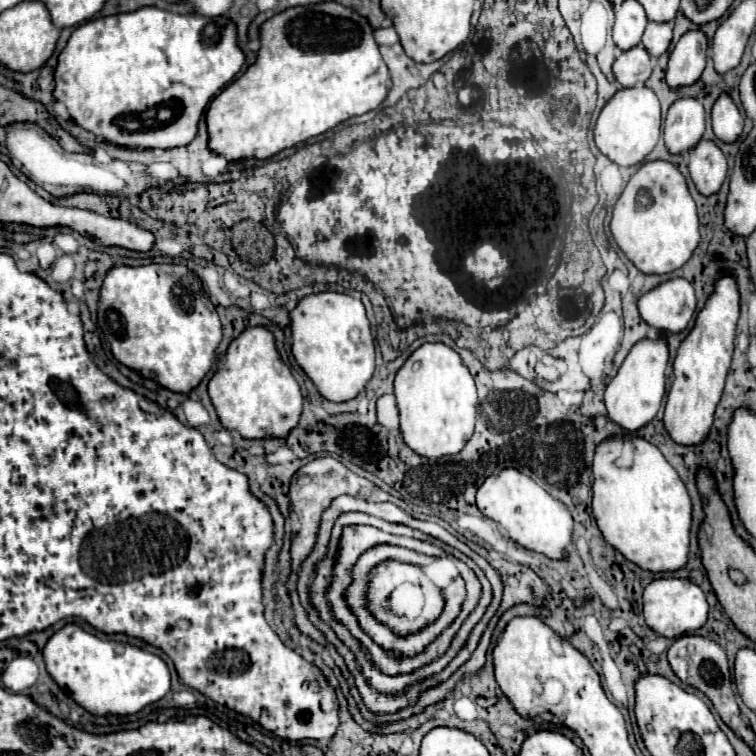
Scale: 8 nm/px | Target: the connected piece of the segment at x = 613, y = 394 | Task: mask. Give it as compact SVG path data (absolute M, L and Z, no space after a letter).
M646 338L634 344L630 354L622 362L618 374L606 386L604 402L606 402L608 418L614 424L622 426L626 432L638 432L648 422L652 422L652 418L660 410L664 390L666 390L666 376L664 376L666 362L668 362L668 348L664 340Z

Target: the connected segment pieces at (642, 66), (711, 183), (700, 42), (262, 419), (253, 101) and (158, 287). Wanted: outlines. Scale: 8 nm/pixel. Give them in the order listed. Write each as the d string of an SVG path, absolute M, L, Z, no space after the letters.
M634 46L616 58L612 72L622 88L640 86L650 78L652 58L648 56L648 52L642 46Z
M700 140L698 146L688 154L688 172L702 196L712 196L720 190L728 166L720 148L710 140Z
M700 30L686 32L670 54L666 68L666 82L670 88L692 86L702 76L706 66L708 42Z
M264 326L246 328L230 342L220 370L208 382L210 400L226 430L236 430L242 438L286 438L298 424L304 402L300 386L276 364L280 364L276 338Z
M336 2L288 8L264 22L260 42L262 48L258 50L258 60L212 100L206 114L210 150L228 160L270 158L284 148L292 148L312 136L324 134L352 116L376 110L388 96L390 72L374 40L374 28L352 8L344 8Z
M144 264L144 266L112 266L106 272L100 300L98 326L110 342L112 354L124 366L156 380L172 392L188 392L198 386L212 366L214 352L222 340L222 326L214 304L204 292L200 278L184 264Z

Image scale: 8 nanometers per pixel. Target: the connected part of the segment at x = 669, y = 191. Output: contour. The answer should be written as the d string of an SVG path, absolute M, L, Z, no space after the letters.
M646 162L620 194L610 220L610 232L626 258L648 274L668 274L682 268L700 242L698 212L684 176L670 162Z

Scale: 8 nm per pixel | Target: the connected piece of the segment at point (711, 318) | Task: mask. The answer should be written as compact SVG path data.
M724 274L716 282L714 294L696 318L696 326L684 338L674 358L674 382L668 392L664 426L670 438L680 446L698 446L708 440L708 428L712 428L714 410L724 390L724 378L730 368L734 350L734 330L740 316L738 286L732 276Z

